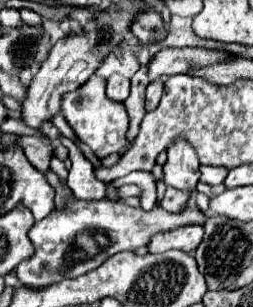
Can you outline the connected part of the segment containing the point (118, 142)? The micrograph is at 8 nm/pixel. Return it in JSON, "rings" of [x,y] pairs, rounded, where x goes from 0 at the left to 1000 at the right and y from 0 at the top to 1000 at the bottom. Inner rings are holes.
{"rings":[[[360,244],[336,283],[312,283],[304,296],[257,309],[249,336],[249,375],[281,420],[304,433],[304,446],[375,498],[375,505],[431,505],[439,485],[486,485],[494,479],[494,427],[510,414],[510,381],[486,336],[431,329],[415,309],[415,257]]]}

